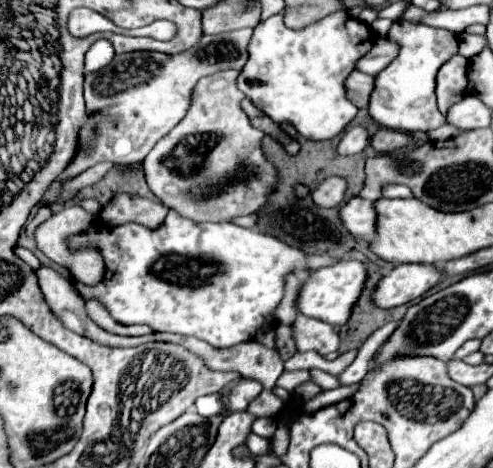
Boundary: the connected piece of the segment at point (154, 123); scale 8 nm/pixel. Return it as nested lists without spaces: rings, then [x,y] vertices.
[[[237,29],[221,35],[203,35],[199,43],[183,53],[177,55],[165,55],[165,53],[153,53],[153,51],[137,51],[137,53],[123,53],[115,55],[113,61],[101,69],[99,73],[85,77],[85,109],[91,113],[85,121],[85,125],[79,129],[79,147],[71,163],[63,169],[63,173],[55,179],[55,183],[69,181],[83,173],[85,169],[101,163],[111,161],[115,165],[129,165],[129,163],[141,163],[145,155],[151,151],[151,147],[171,131],[179,119],[183,119],[189,99],[191,99],[191,87],[205,75],[211,75],[221,69],[241,69],[247,61],[247,45],[251,39],[253,29]]]

